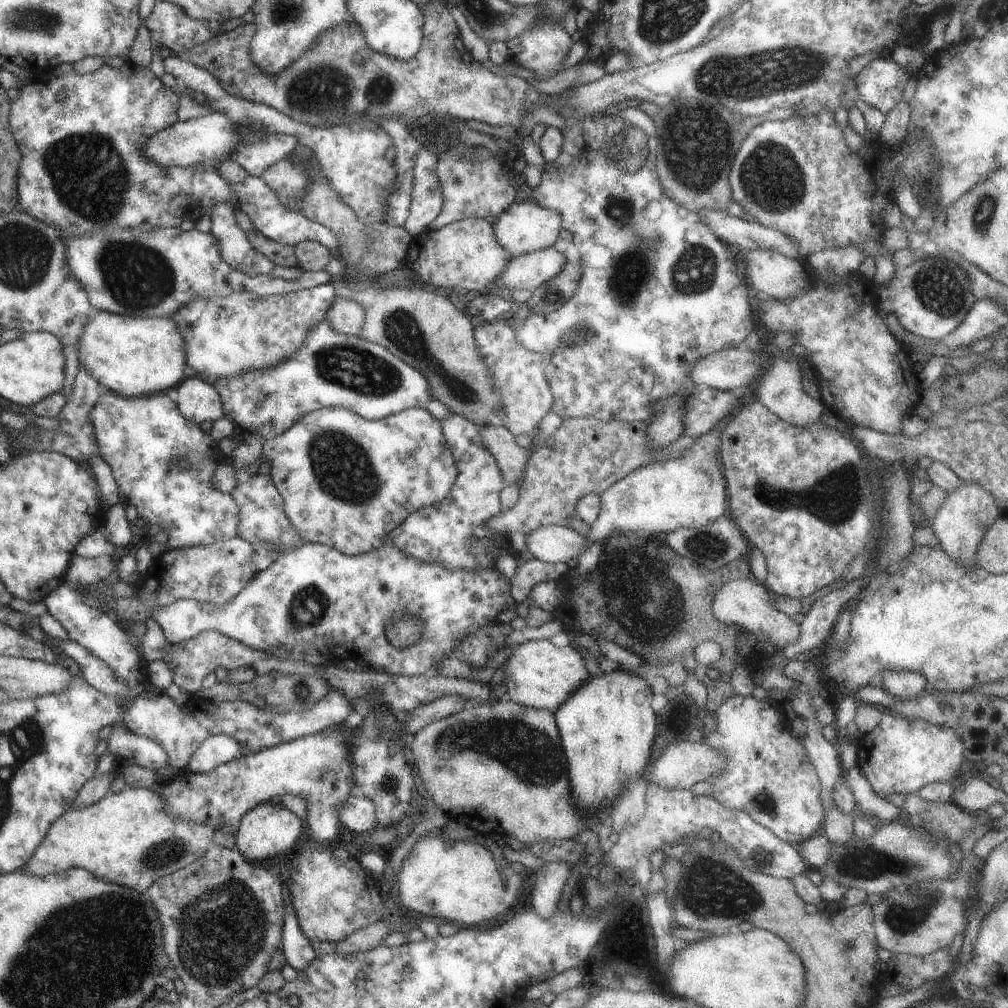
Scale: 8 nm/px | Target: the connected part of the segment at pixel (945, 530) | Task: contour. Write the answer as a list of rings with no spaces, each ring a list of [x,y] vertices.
[[[965,479],[960,481],[955,490],[947,492],[947,496],[941,502],[941,506],[937,508],[937,512],[930,522],[930,527],[933,535],[939,541],[940,548],[947,556],[957,561],[959,565],[977,567],[974,555],[985,530],[996,519],[997,506],[992,495],[980,485]]]

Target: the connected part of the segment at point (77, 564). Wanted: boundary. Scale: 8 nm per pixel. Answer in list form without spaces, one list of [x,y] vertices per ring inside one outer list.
[[[73,555],[62,582],[67,580],[77,586],[89,586],[96,582],[101,582],[116,572],[117,563],[113,562],[111,556],[93,556],[91,558],[81,558]]]

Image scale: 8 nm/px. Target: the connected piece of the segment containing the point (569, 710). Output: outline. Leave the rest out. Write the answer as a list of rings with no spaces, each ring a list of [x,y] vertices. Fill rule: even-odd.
[[[622,667],[611,672],[589,675],[552,713],[568,766],[571,801],[586,816],[597,809],[611,806],[622,787],[632,777],[639,777],[643,773],[645,764],[650,760],[655,736],[656,714],[650,709],[651,700],[652,693],[647,682]]]

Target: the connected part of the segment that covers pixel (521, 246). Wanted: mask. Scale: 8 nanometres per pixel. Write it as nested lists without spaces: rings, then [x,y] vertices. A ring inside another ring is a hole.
[[[532,202],[511,203],[503,212],[492,219],[493,236],[501,248],[505,248],[511,256],[519,256],[531,251],[552,246],[557,238],[560,225],[559,212],[551,208],[543,208]]]

